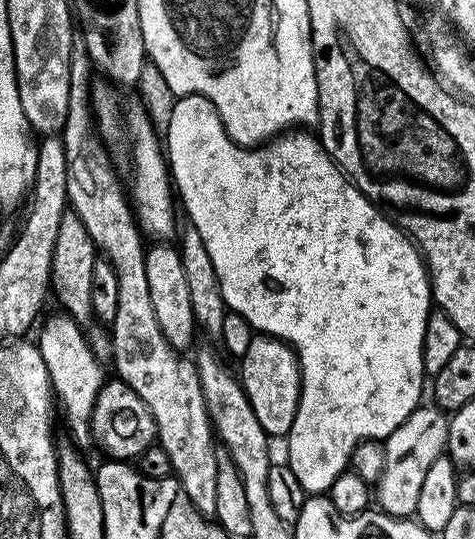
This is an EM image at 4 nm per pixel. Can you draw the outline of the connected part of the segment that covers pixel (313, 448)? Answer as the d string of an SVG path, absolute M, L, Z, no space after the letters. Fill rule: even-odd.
M181 94L175 99L176 102L172 106L172 111L168 114L168 138L166 134L166 157L170 167L170 173L175 189L178 191L178 198L188 205L188 219L187 221L198 232L198 236L202 236L202 244L206 244L206 252L210 252L210 260L214 263L214 272L218 272L218 280L222 288L222 296L224 297L224 305L231 313L240 314L248 323L251 324L253 331L269 334L271 338L279 338L282 342L287 342L296 352L296 358L300 361L300 399L298 400L298 412L294 416L294 424L290 428L290 432L286 436L286 443L288 442L288 457L286 463L290 467L294 475L298 478L298 483L302 486L308 496L324 496L327 495L329 488L334 484L334 480L338 480L338 476L343 474L345 470L349 469L352 453L354 448L360 442L370 442L373 440L386 440L394 432L394 428L398 428L398 424L402 424L406 420L406 416L410 416L410 412L414 412L417 406L421 405L422 398L420 393L425 393L426 390L426 375L424 373L424 365L422 364L422 336L426 336L426 320L428 319L430 311L433 309L434 303L432 301L432 288L430 279L428 277L427 265L416 248L415 242L380 209L376 203L371 202L363 192L356 187L355 182L344 173L343 170L337 166L336 161L333 160L324 150L324 145L320 143L319 137L312 138L307 129L293 128L283 134L276 135L275 138L254 147L240 146L234 140L230 140L230 136L226 132L226 128L222 124L222 120L218 116L218 112L214 108L214 104L206 96L201 94Z

